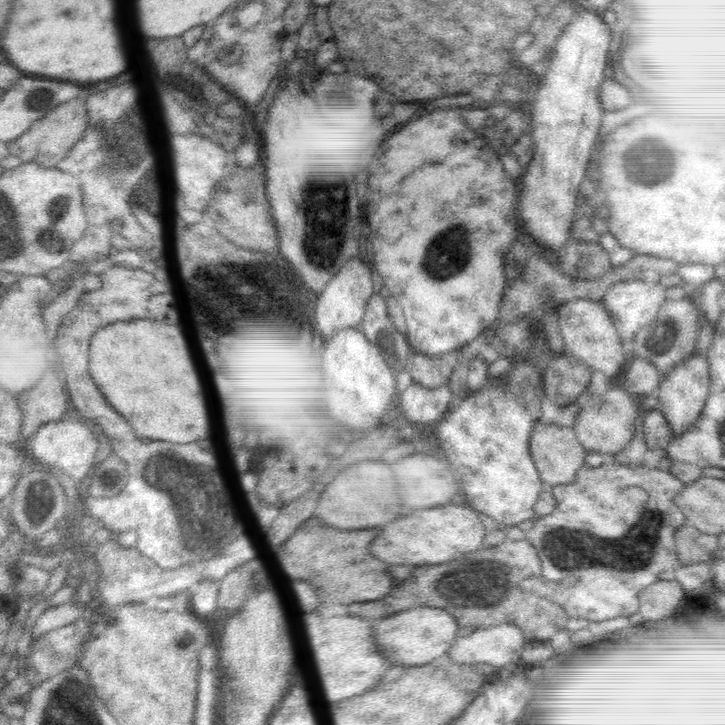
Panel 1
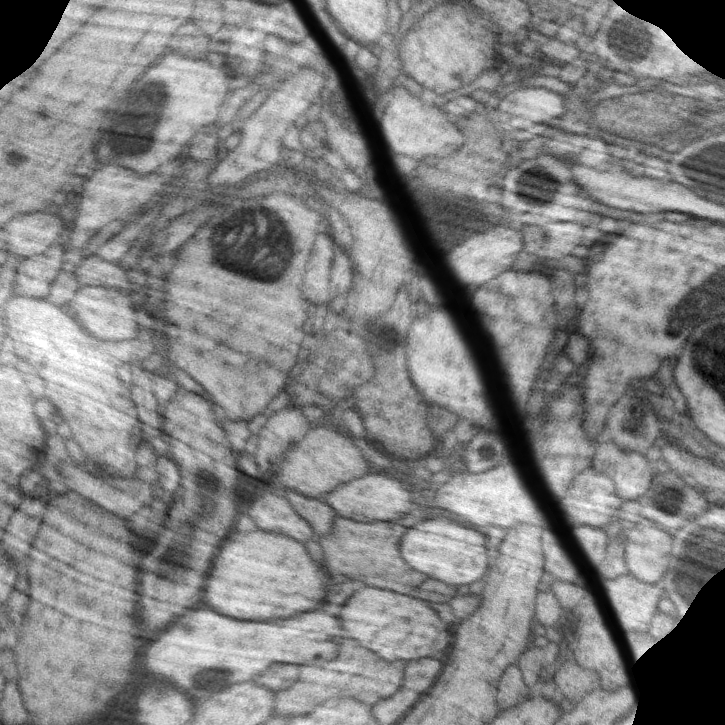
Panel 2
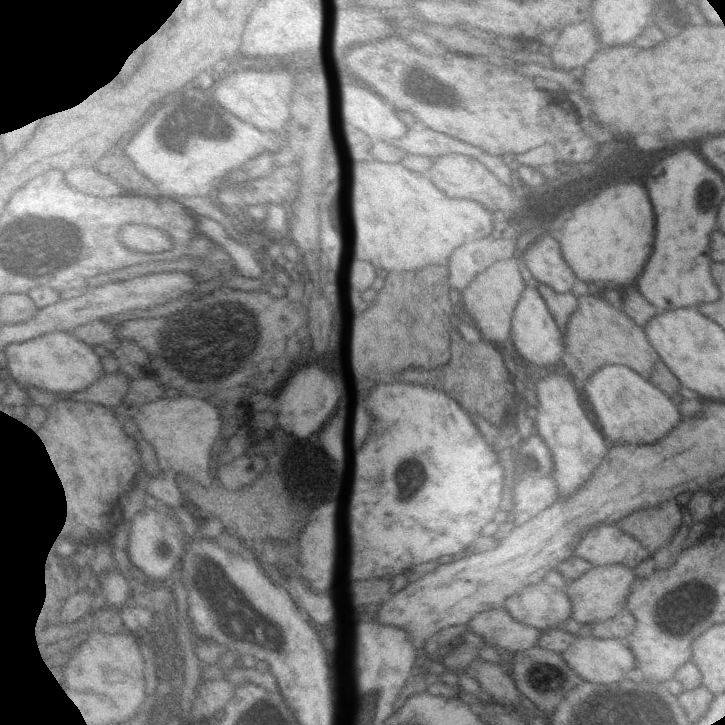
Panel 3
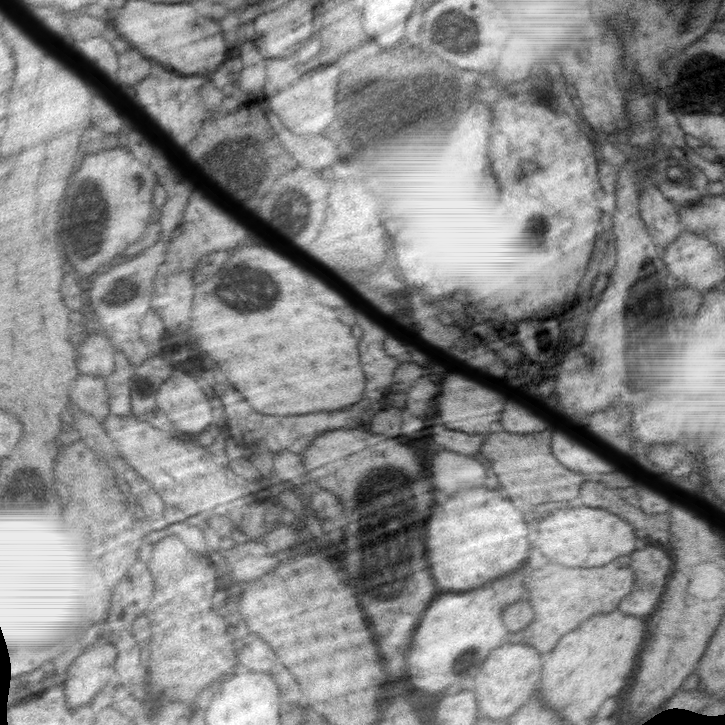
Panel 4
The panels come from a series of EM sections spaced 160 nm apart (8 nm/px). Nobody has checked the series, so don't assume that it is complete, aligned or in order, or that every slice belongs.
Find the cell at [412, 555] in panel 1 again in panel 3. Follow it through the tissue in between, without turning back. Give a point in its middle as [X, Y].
[631, 408]

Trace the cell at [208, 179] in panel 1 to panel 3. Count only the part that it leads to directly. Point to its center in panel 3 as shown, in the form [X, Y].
[182, 428]

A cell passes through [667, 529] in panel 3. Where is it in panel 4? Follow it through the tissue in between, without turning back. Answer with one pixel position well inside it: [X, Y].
[665, 421]

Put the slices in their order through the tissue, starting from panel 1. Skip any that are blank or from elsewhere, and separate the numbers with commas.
1, 4, 2, 3

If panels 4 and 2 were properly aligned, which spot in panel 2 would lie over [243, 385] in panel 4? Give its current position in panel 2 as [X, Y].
[173, 324]

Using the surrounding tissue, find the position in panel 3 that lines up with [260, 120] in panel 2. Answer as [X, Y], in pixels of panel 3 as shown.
[242, 232]

